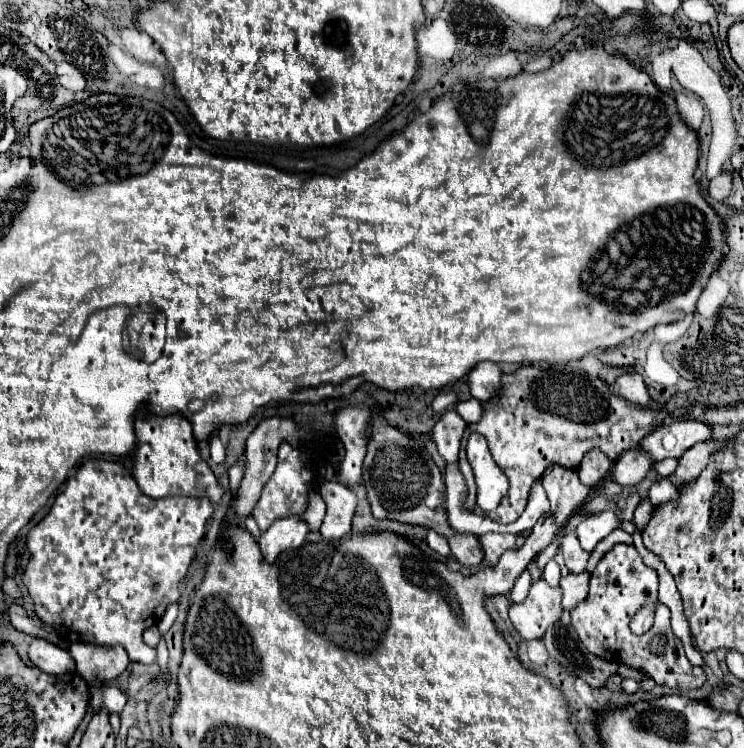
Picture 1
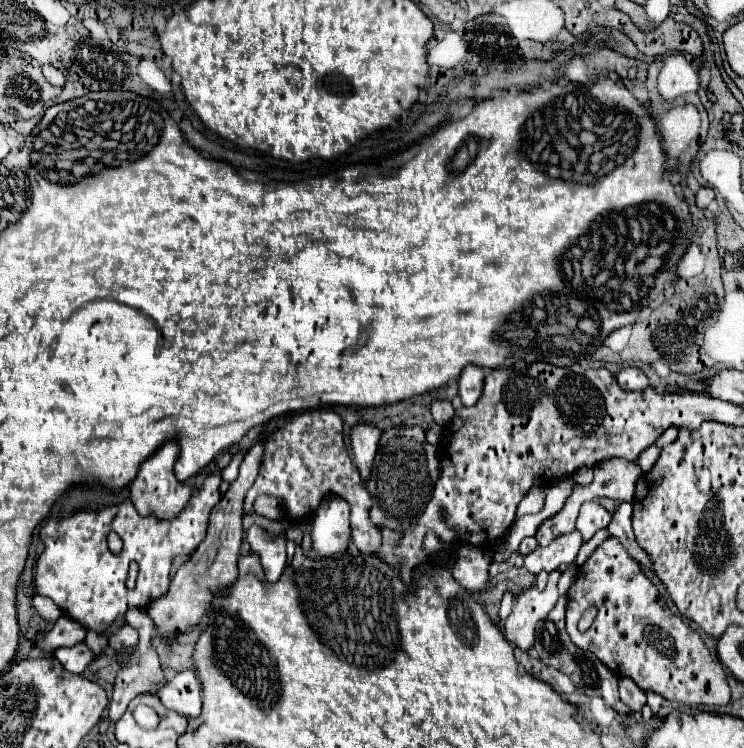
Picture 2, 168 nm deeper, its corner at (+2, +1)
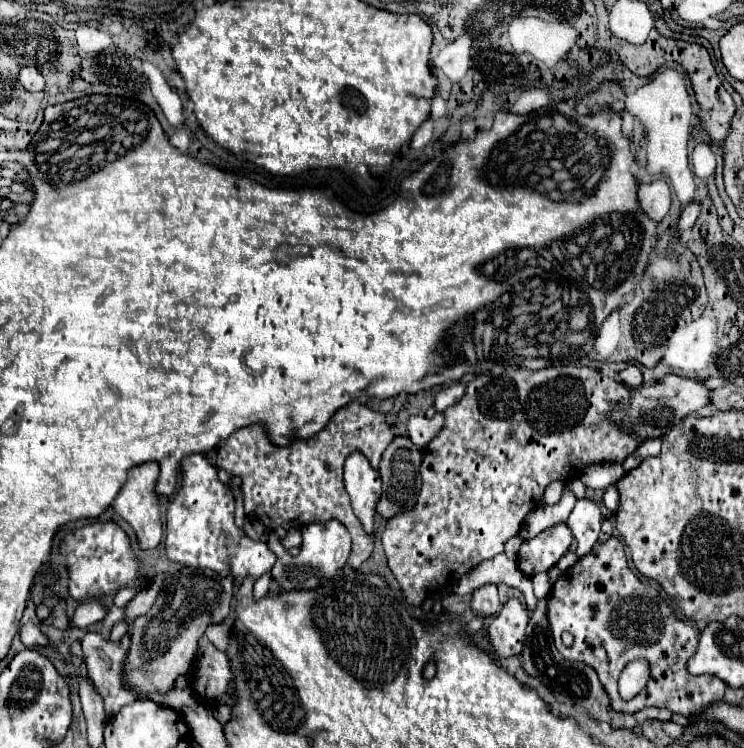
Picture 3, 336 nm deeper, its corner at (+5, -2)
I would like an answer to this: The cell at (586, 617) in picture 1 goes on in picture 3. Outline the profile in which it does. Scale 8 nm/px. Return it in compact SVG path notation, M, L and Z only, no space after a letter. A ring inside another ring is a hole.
M618 537L596 543L588 555L580 557L558 577L548 595L548 617L554 643L562 657L594 667L616 711L636 713L644 707L666 707L672 713L690 717L724 699L726 683L722 679L716 675L694 677L686 671L690 655L698 649L694 627L678 619L670 603L652 585L638 579L628 567L624 543ZM562 631L574 635L570 647L562 643ZM636 659L650 663L650 679L634 699L624 701L618 693L618 679L622 669Z

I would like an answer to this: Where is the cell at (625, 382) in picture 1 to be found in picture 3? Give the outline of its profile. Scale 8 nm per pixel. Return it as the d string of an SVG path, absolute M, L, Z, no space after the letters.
M626 367L626 369L622 369L620 373L620 379L622 379L622 383L624 385L628 385L628 387L632 387L632 389L636 389L636 387L640 387L642 385L642 373L640 373L640 369L638 367Z

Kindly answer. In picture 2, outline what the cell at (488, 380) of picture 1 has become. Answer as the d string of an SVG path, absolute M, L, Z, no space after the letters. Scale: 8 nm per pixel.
M469 366L459 378L459 398L463 406L473 406L481 396L483 370L479 366Z

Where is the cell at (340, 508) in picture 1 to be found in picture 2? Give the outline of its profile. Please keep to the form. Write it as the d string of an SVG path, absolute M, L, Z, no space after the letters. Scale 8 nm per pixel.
M327 496L311 518L311 542L319 558L343 554L351 540L349 504L343 498Z

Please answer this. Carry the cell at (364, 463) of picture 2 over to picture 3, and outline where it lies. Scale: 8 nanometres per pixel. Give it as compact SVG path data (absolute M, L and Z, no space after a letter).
M352 453L344 463L344 483L352 499L356 517L362 521L364 529L372 533L376 503L382 493L380 475L370 467L370 461L360 453Z

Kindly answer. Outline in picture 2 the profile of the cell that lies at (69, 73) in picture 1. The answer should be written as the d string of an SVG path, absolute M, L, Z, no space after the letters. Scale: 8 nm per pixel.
M43 66L41 70L43 70L45 80L47 80L51 86L63 86L65 76L63 76L61 70L57 70L57 68L53 68L53 66Z

